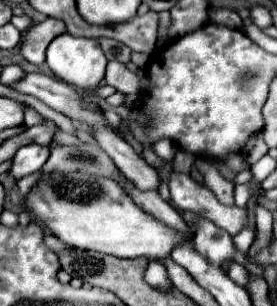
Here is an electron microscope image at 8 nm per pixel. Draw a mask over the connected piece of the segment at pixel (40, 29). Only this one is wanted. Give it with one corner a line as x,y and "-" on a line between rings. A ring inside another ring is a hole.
46,19
46,21
34,25
30,31
24,33
22,45
20,45
20,53
24,55
26,61
40,65
46,59
48,43
54,37
58,37
60,33
64,33
64,31
66,31
64,21
60,21
60,19

